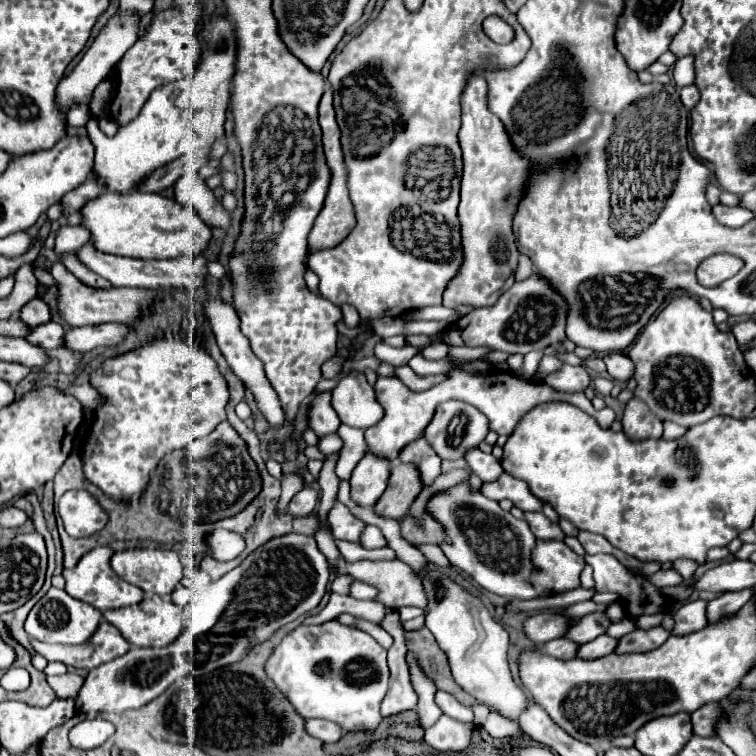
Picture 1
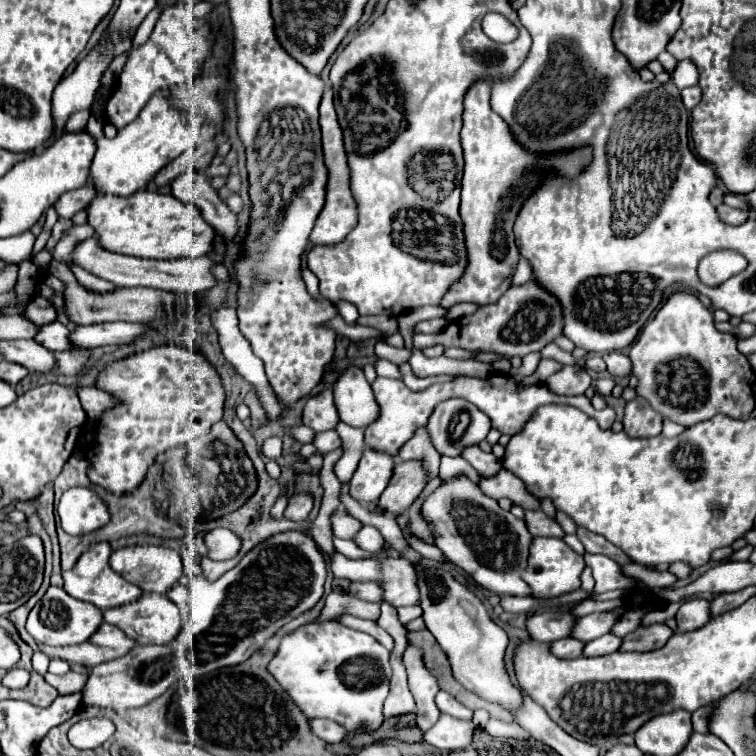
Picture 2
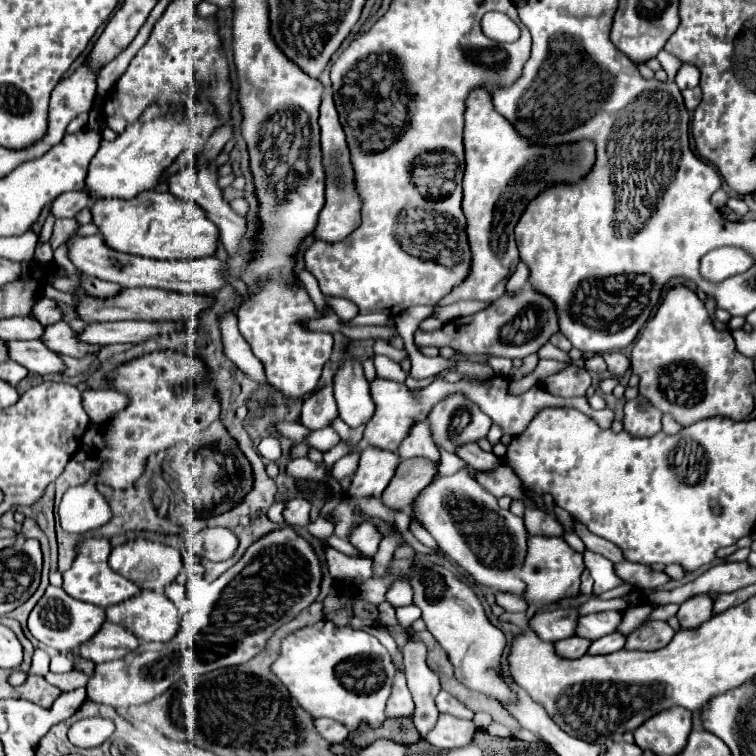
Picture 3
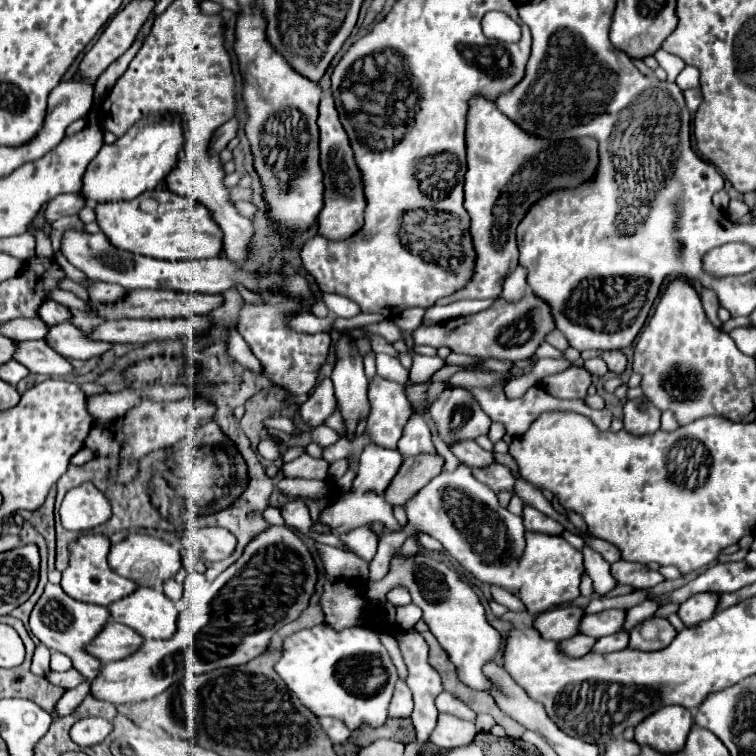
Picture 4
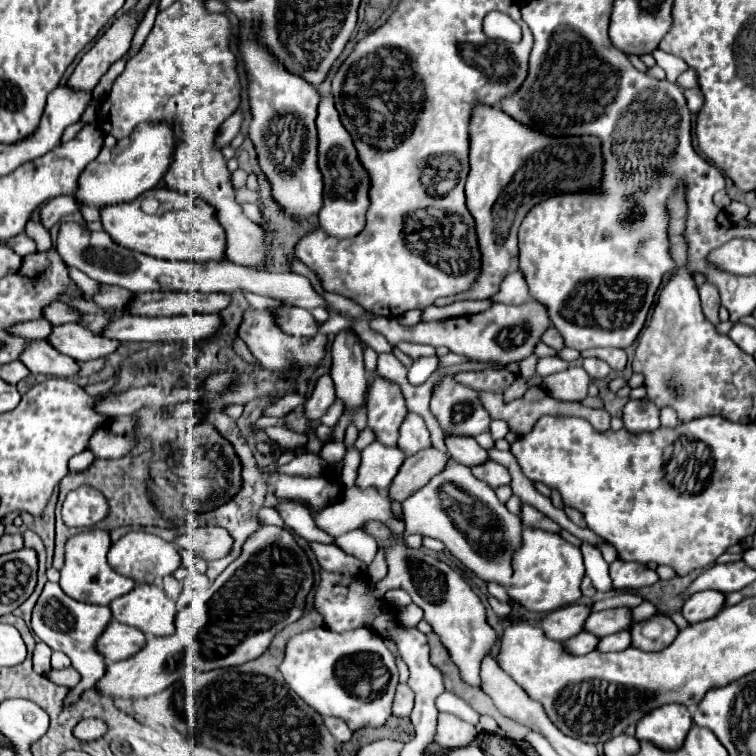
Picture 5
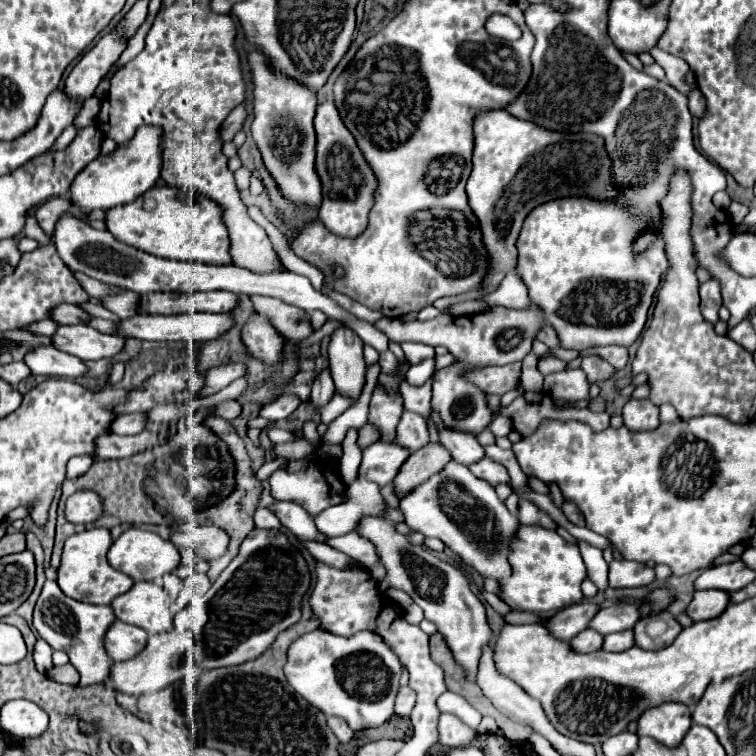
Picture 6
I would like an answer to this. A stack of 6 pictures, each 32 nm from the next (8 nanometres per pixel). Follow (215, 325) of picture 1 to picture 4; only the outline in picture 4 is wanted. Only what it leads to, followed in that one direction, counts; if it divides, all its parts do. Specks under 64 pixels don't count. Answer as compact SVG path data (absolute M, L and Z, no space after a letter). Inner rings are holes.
M232 328L228 332L228 350L232 354L232 358L236 358L242 366L250 368L252 372L262 372L260 362L256 360L256 356L250 352L248 344L242 340L242 336L236 332L236 328Z

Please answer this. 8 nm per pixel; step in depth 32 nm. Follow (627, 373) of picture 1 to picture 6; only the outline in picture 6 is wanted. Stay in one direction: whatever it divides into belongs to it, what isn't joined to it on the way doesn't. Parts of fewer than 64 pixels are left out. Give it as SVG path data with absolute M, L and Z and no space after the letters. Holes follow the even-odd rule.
M600 346L600 348L592 348L590 352L596 352L600 356L604 356L604 360L608 360L616 370L622 370L628 362L628 350L624 346Z

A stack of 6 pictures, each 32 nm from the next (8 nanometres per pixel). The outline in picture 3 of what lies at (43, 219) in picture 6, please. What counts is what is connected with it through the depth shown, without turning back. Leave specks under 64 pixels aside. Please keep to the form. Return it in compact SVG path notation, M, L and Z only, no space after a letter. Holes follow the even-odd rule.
M80 190L80 192L66 192L66 194L58 196L50 204L50 212L52 212L54 218L72 218L82 208L86 208L88 204L90 204L90 200L88 200L88 196L84 196L84 190Z

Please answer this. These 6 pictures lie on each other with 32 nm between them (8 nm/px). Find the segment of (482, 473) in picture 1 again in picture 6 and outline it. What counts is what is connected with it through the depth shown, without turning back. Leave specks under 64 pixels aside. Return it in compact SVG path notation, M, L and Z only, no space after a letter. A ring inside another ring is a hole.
M430 410L430 420L436 424L436 430L440 434L440 442L450 450L450 454L452 454L452 458L456 462L470 466L476 460L484 458L484 448L478 444L478 440L476 440L474 434L448 430L436 410Z

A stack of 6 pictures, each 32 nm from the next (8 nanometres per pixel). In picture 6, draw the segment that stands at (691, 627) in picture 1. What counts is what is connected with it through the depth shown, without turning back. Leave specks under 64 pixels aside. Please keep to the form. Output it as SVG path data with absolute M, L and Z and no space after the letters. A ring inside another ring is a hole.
M698 590L688 606L688 616L694 622L710 620L720 616L728 604L730 604L730 594L724 590Z

